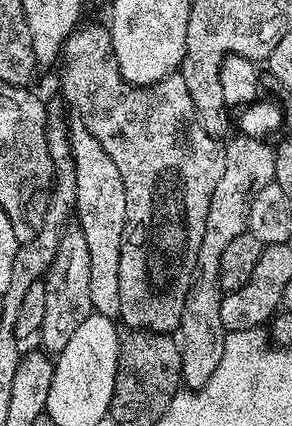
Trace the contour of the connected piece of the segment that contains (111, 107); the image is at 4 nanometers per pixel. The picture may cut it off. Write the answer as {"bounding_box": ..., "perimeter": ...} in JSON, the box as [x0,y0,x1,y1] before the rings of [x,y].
{"bounding_box":[59,23,225,333],"perimeter":[[[95,23],[85,26],[78,26],[65,38],[59,56],[61,91],[65,94],[64,102],[77,110],[76,118],[107,149],[107,157],[115,161],[115,169],[123,177],[127,217],[119,253],[119,319],[126,323],[126,328],[135,331],[173,333],[180,328],[183,301],[187,301],[189,286],[197,274],[199,245],[203,245],[211,193],[215,193],[215,185],[223,177],[225,148],[199,125],[195,101],[191,101],[181,74],[168,75],[149,87],[133,87],[119,73],[108,26],[99,27]]]}

